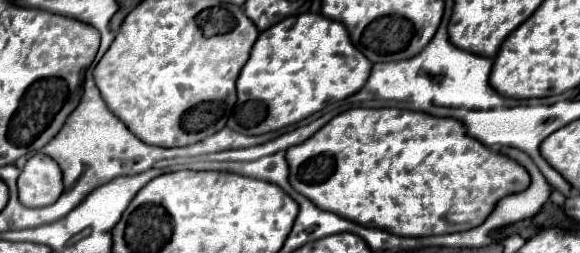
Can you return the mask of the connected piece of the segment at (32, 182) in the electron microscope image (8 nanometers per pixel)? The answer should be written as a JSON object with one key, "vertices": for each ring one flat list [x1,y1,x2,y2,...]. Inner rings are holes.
{"vertices":[[36,153,32,159,28,159,18,177,20,203,26,207,44,207,52,205,60,193,62,171,58,163,44,153]]}

